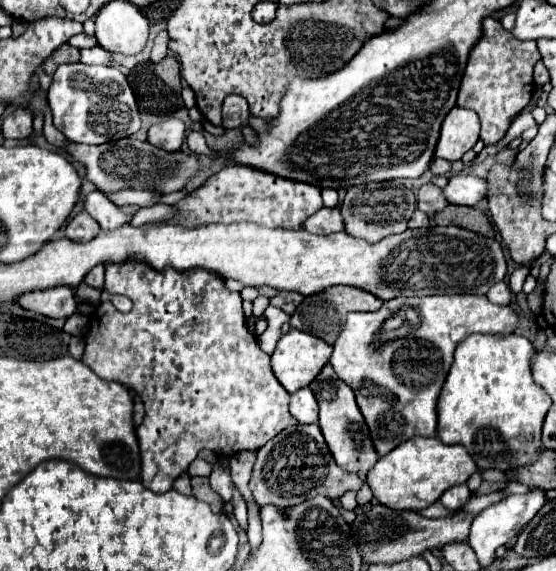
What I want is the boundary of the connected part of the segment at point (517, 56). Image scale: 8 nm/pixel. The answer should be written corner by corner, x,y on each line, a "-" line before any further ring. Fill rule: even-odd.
486,17
484,35
472,49
462,85
458,91
458,105
478,113
482,123
480,139
484,145
496,145
502,141
516,115
530,103
534,79
532,69
540,61
540,51
536,41
518,41
510,31
506,31
500,21

